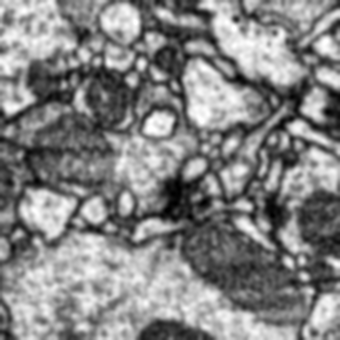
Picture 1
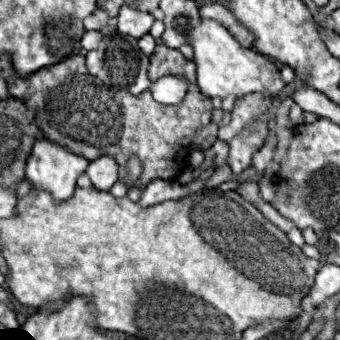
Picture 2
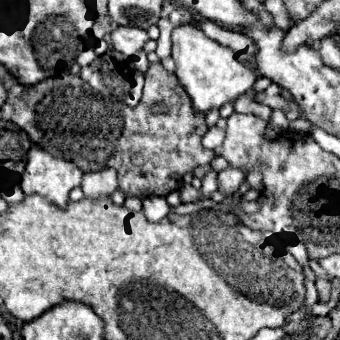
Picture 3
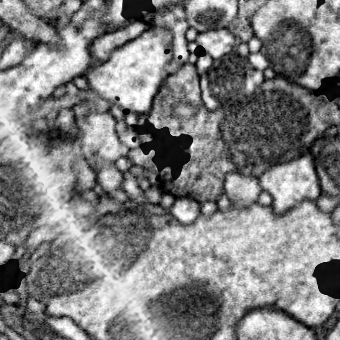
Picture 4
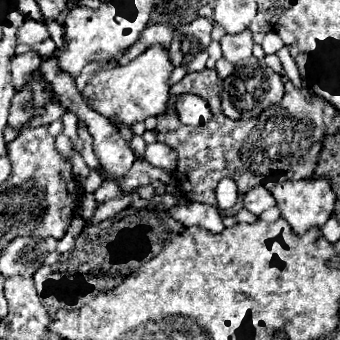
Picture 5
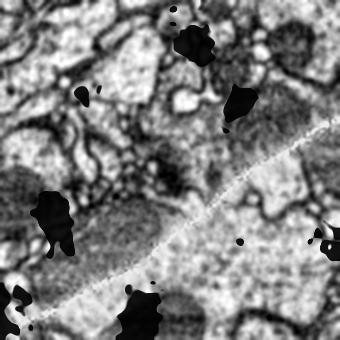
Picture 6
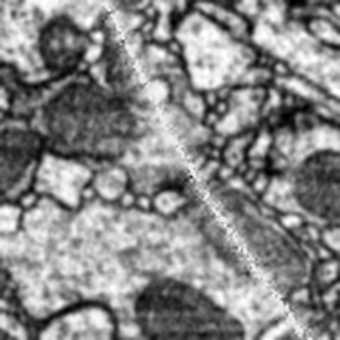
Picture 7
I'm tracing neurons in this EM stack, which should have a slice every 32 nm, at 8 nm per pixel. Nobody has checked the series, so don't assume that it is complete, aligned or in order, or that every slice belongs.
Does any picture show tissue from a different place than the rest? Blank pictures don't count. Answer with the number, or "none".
none

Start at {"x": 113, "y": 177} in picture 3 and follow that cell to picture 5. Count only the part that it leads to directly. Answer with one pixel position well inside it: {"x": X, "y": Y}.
{"x": 256, "y": 200}

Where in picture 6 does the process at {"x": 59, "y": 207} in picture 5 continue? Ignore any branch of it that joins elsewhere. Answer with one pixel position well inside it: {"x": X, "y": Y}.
{"x": 30, "y": 189}

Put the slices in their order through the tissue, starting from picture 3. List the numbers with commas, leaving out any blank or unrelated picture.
3, 4, 7, 6, 2, 1, 5

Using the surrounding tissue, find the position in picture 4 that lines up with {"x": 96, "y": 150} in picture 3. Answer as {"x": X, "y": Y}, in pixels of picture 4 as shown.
{"x": 245, "y": 153}

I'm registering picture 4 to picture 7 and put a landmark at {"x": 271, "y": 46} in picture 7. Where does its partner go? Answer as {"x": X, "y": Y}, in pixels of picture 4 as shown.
{"x": 70, "y": 69}

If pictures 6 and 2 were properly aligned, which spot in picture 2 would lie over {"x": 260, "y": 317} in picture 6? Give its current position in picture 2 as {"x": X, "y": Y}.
{"x": 72, "y": 297}

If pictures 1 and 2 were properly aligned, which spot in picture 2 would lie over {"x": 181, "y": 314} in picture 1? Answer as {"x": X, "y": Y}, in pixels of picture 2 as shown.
{"x": 184, "y": 281}

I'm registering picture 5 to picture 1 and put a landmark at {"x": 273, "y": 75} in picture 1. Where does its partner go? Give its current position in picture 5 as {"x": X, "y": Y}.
{"x": 81, "y": 60}

